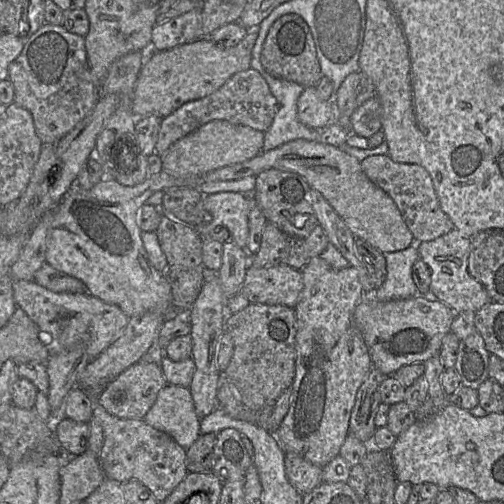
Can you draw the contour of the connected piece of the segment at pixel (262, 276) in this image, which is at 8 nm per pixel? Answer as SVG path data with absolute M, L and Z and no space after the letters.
M249 266L239 294L250 304L282 305L294 309L303 287L302 272L289 266Z

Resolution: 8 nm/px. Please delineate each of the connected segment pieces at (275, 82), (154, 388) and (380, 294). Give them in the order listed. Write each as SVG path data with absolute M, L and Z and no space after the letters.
M271 13L258 26L258 36L252 49L252 57L250 62L250 68L256 70L264 78L264 80L269 86L272 95L277 100L277 112L275 114L271 126L264 133L264 144L262 151L269 151L275 149L287 142L297 139L304 139L307 141L319 141L319 129L308 128L307 126L303 125L298 119L297 101L300 94L305 88L297 83L280 80L272 77L264 70L261 65L260 55L262 52L264 41L268 34L268 32L265 32L265 27L262 27L262 25L270 16Z
M141 360L109 382L99 394L97 403L118 418L143 420L154 405L158 392L166 385L166 379L159 365Z
M410 245L408 248L390 253L383 253L386 258L386 277L382 285L374 290L373 296L376 301L390 301L407 299L418 295L418 289L412 278L412 268L419 259L418 247Z

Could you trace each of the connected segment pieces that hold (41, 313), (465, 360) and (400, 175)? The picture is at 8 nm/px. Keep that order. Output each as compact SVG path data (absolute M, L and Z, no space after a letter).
M14 280L14 300L38 326L40 340L50 353L60 353L75 345L84 345L91 360L96 359L121 335L130 317L118 306L83 293L56 293L35 281Z
M476 329L460 340L454 369L461 379L461 386L477 389L486 381L489 378L489 358L490 353Z
M372 155L361 161L366 176L382 188L395 202L408 229L414 236L414 242L426 242L447 234L454 228L449 216L441 209L433 182L428 171L419 164L395 162L389 155Z

